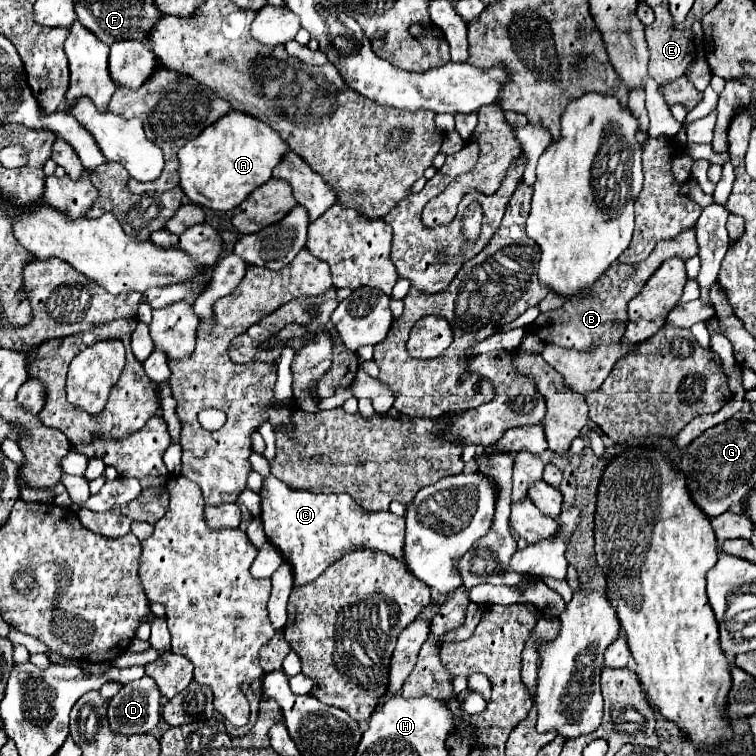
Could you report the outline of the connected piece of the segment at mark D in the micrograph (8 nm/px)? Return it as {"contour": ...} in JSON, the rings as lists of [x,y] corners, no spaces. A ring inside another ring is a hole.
{"contour":[[[148,675],[124,685],[109,701],[106,717],[111,729],[124,735],[150,733],[160,719],[160,699],[158,685]]]}

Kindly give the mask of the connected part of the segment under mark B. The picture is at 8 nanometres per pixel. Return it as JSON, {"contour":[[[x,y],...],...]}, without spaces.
{"contour":[[[684,229],[678,237],[668,239],[668,241],[658,241],[658,245],[652,249],[650,257],[646,257],[646,261],[640,261],[638,265],[624,265],[618,263],[616,267],[612,265],[606,275],[592,287],[592,291],[586,297],[578,297],[578,299],[568,299],[562,307],[542,313],[534,323],[532,323],[532,331],[544,341],[544,343],[554,343],[560,347],[568,347],[568,349],[578,349],[588,353],[590,349],[602,345],[602,343],[618,343],[624,337],[626,331],[626,321],[628,321],[628,313],[626,313],[626,305],[632,297],[636,297],[640,293],[640,289],[644,287],[644,283],[650,279],[650,275],[668,259],[668,257],[682,257],[682,259],[690,259],[692,255],[698,253],[698,241],[696,241],[696,229]]]}

